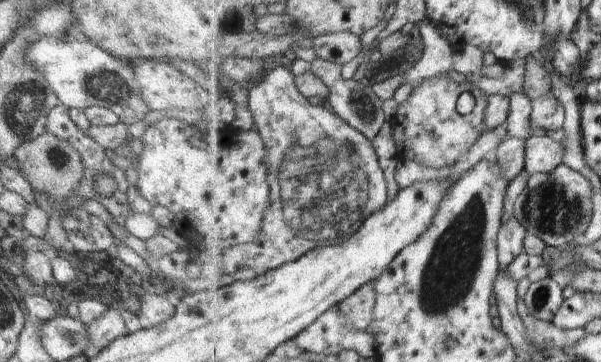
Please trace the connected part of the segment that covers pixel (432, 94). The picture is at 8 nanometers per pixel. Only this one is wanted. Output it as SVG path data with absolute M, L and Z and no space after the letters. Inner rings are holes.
M444 77L427 79L401 104L398 117L394 121L405 127L405 136L408 137L401 156L434 169L453 166L466 160L469 150L480 142L481 135L488 130L486 114L489 105L490 96L474 82L459 84ZM467 91L475 96L476 106L472 113L463 115L457 110L457 104L461 94Z

